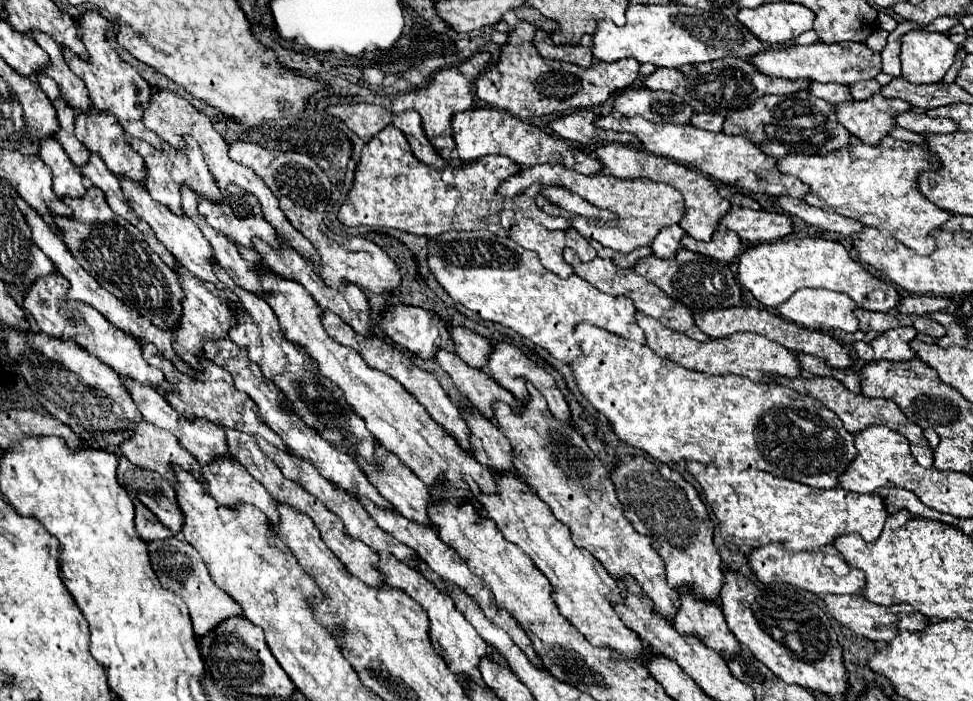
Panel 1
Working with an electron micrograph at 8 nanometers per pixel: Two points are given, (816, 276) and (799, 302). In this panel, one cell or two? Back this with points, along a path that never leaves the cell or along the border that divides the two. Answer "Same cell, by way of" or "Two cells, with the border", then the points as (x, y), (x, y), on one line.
Two cells, with the border (777, 308), (782, 303), (788, 301), (796, 291), (803, 288), (825, 289), (848, 294), (849, 298), (856, 302), (857, 308)

